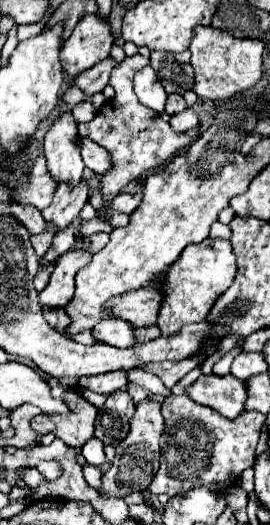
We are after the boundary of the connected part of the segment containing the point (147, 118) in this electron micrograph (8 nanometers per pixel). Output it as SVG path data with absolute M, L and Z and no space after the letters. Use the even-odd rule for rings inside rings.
M134 54L130 58L124 58L110 74L110 86L116 90L116 98L108 100L94 116L94 120L86 122L86 124L78 124L78 132L80 136L92 138L94 142L98 142L102 148L108 150L108 154L112 156L112 168L102 176L100 184L102 184L102 196L104 200L110 204L120 192L122 188L126 188L132 180L138 180L144 172L152 172L158 170L160 166L164 166L180 148L188 146L190 142L196 140L198 136L198 128L194 132L186 132L186 134L176 134L170 130L170 124L164 122L160 118L158 112L154 112L152 108L144 106L134 90L132 90L132 80L134 74L138 70L142 70L144 66L148 66L150 60L144 58L142 54Z

